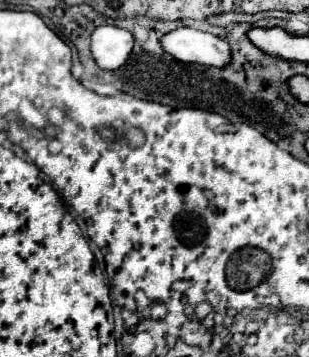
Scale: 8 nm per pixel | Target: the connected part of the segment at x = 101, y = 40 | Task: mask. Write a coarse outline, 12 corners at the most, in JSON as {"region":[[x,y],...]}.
{"region":[[97,27],[91,53],[105,71],[117,71],[133,49],[133,35]]}

